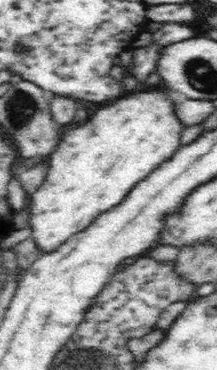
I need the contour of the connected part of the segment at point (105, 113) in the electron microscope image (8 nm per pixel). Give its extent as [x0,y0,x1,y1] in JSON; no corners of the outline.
[26,88,185,254]

